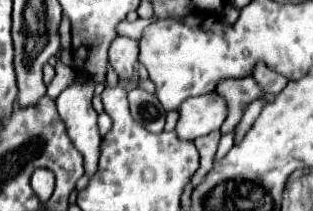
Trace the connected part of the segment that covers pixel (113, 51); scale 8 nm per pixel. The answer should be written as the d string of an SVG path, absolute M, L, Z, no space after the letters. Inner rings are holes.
M117 36L109 48L109 62L119 78L131 78L139 58L139 42L127 36Z

